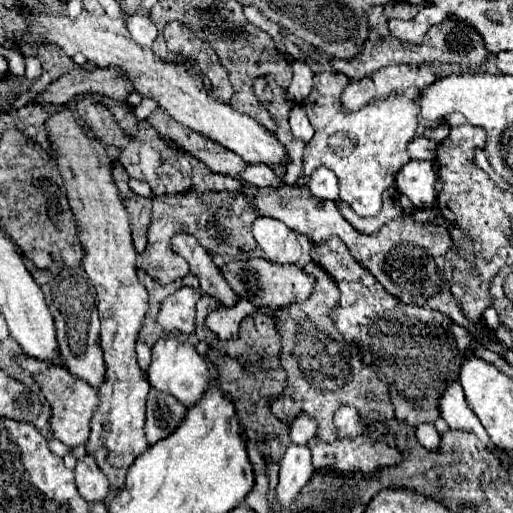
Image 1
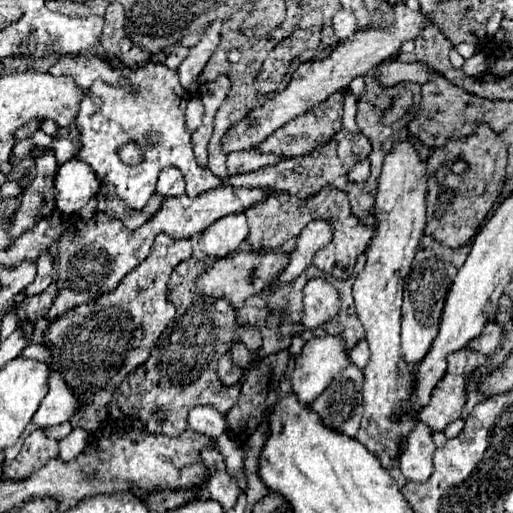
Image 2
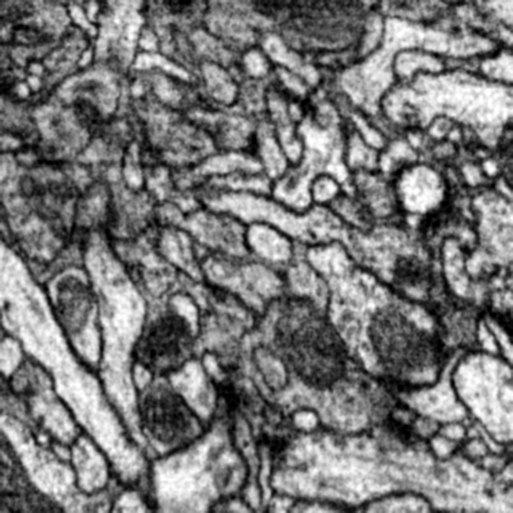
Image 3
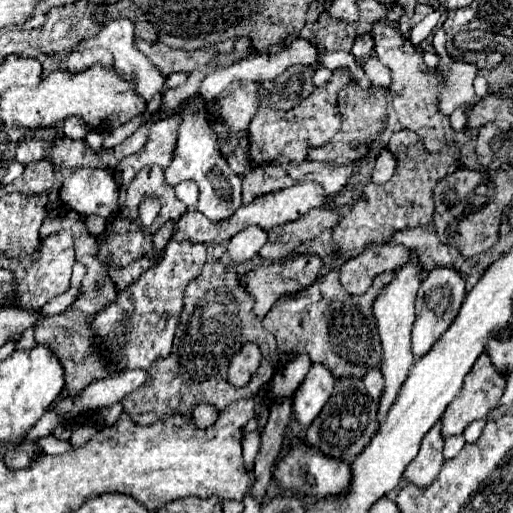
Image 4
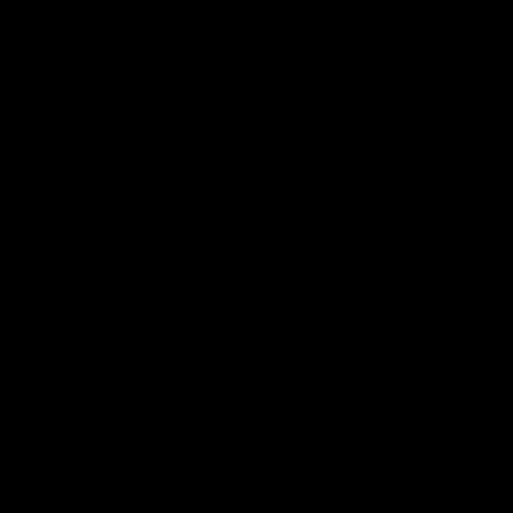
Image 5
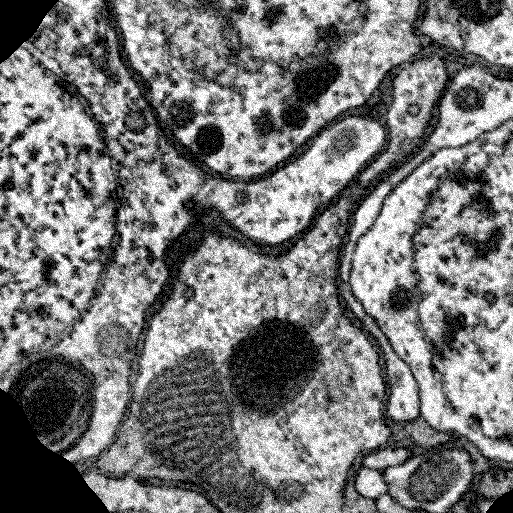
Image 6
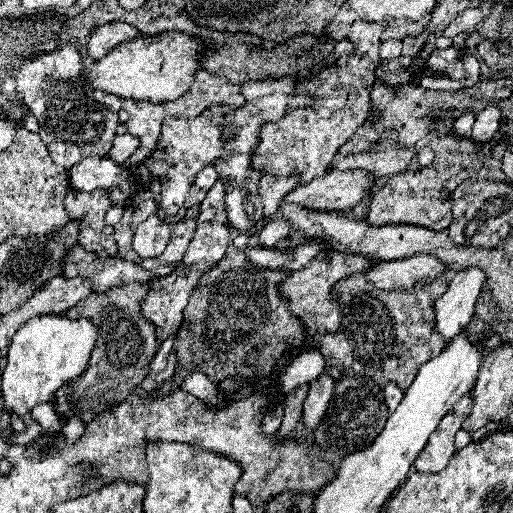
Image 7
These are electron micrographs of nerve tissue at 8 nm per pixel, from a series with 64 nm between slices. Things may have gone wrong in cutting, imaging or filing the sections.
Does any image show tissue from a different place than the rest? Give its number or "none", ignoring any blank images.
6

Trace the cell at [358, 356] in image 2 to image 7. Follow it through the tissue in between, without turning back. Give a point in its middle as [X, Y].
[393, 395]

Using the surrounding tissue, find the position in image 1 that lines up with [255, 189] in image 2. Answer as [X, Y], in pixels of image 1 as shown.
[241, 197]

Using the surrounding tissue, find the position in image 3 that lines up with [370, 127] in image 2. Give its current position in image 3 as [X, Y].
[123, 140]

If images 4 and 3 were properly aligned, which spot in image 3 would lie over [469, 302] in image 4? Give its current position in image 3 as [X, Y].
[43, 302]

